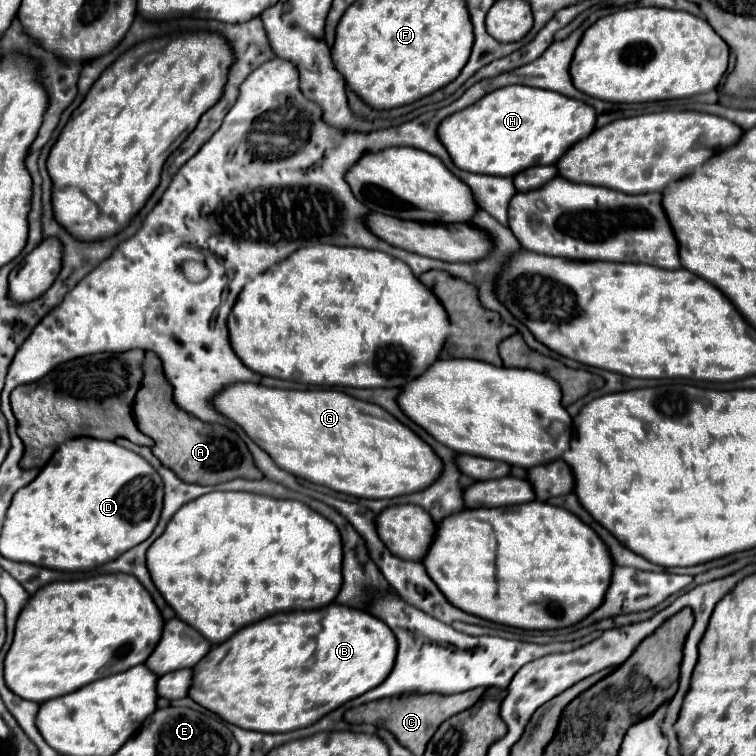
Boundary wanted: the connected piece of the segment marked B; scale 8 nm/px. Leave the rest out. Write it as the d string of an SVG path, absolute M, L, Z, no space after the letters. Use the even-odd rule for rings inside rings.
M329 604L319 610L281 612L241 628L223 644L211 648L197 664L189 696L235 726L261 732L291 732L315 724L337 706L373 690L393 670L395 656L397 638L391 628L367 610Z

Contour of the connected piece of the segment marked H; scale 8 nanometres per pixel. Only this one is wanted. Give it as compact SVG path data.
M505 86L489 92L477 104L445 118L439 128L439 140L443 140L455 166L461 170L491 176L515 176L517 172L523 172L525 168L537 164L557 164L573 144L577 144L595 130L595 122L597 122L595 108L581 100L561 96L553 90L529 86Z

